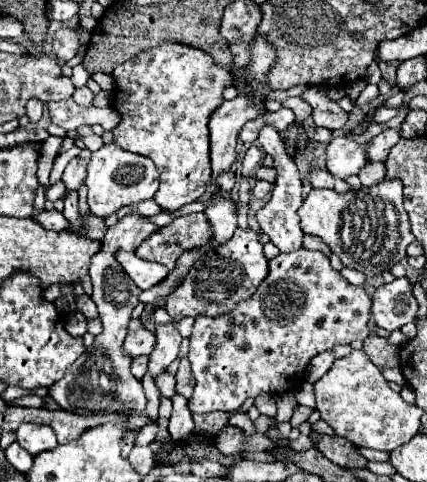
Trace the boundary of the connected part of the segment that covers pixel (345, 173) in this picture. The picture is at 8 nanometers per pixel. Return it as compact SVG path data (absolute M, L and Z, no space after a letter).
M336 136L326 146L326 170L340 180L346 180L366 164L366 144L358 144L346 136Z

